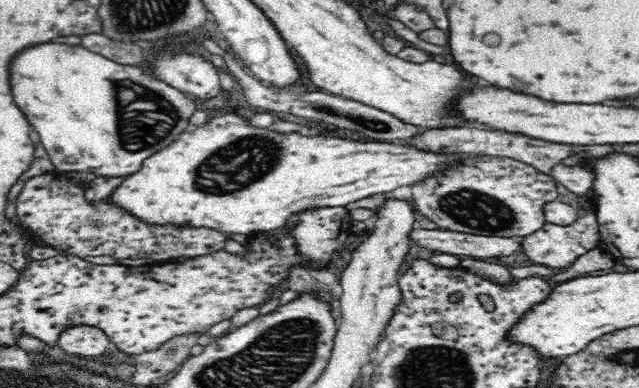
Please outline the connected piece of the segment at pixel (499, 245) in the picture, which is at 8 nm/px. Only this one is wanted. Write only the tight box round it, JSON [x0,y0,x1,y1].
[410,227,522,260]

